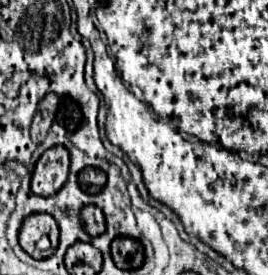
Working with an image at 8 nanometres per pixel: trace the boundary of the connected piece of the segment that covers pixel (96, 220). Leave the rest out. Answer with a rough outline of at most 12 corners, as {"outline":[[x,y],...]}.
{"outline":[[95,205],[81,211],[85,233],[97,237],[105,231],[105,217]]}

